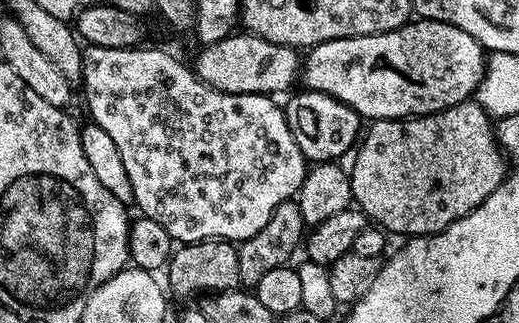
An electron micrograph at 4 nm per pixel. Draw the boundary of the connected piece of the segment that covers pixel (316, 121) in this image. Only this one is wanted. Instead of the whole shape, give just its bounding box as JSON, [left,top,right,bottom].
[284,89,360,164]

